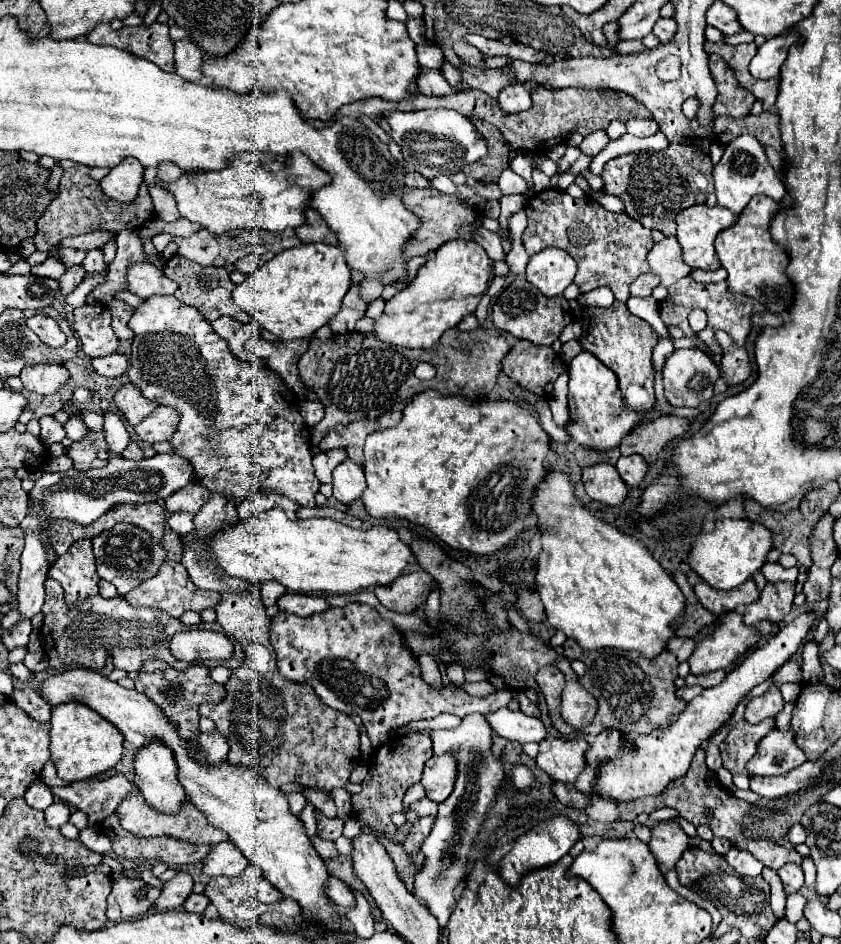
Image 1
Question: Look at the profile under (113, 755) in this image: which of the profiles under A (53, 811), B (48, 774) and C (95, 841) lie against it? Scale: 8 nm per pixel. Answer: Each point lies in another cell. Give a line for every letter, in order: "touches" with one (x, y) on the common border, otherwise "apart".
A: apart
B: touches (57, 772)
C: apart

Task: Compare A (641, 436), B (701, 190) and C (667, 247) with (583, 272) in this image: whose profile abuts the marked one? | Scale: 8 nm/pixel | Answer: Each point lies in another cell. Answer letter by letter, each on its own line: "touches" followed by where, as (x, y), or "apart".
A: apart
B: touches (638, 221)
C: touches (646, 258)

